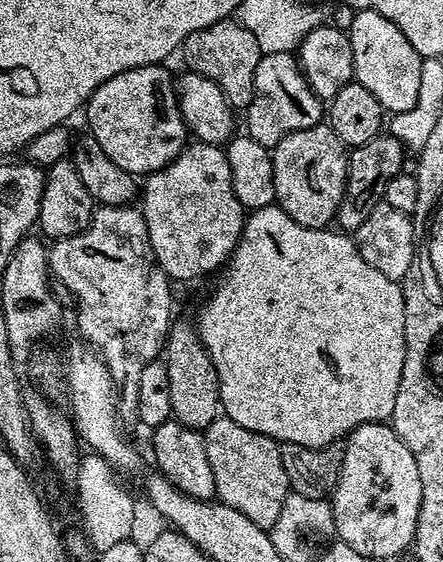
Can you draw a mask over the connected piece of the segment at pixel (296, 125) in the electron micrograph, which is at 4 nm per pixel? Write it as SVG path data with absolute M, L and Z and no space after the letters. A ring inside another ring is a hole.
M293 52L261 54L258 69L254 73L254 97L246 109L248 127L246 133L258 145L269 149L278 145L282 137L298 129L310 129L326 115L325 104L310 89L300 68L300 60Z

